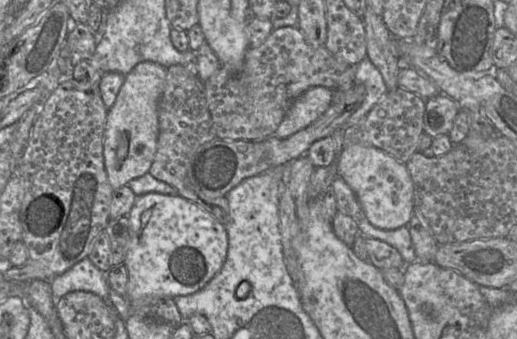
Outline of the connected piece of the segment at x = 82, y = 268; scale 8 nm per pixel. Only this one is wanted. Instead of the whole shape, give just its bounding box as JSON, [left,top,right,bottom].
[50,257,113,306]

